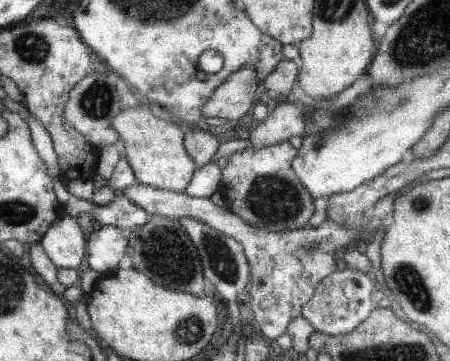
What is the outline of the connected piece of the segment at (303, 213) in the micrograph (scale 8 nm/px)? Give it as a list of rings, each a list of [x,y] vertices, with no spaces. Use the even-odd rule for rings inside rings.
[[[283,141],[260,149],[248,147],[231,154],[220,173],[219,184],[220,191],[230,201],[230,212],[251,227],[271,232],[306,227],[314,206],[312,196],[292,172],[291,162],[296,153],[296,149]]]

